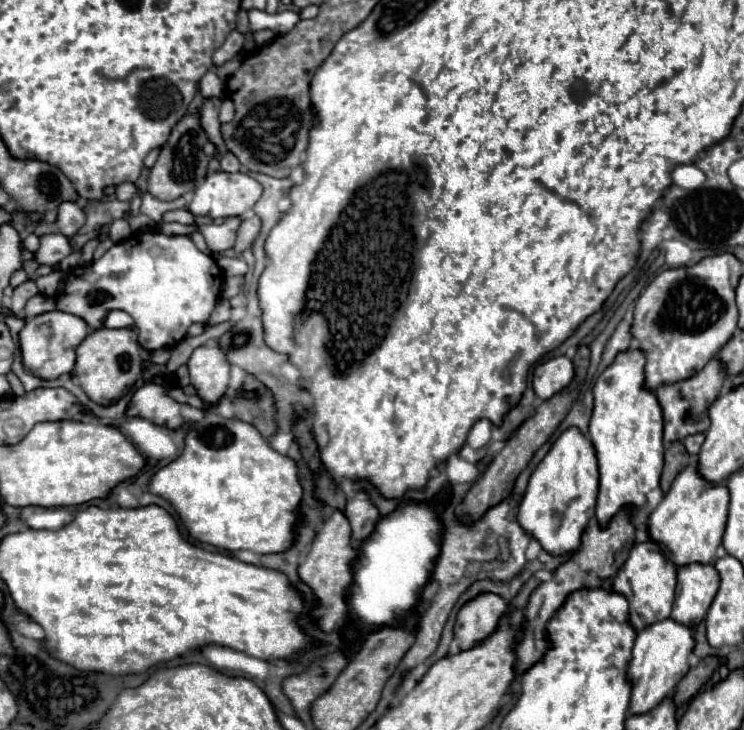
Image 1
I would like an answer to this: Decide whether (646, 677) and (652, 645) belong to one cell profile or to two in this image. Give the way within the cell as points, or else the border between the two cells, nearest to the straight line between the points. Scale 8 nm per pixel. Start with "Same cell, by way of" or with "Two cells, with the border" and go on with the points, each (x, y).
Same cell, by way of (651, 652)

